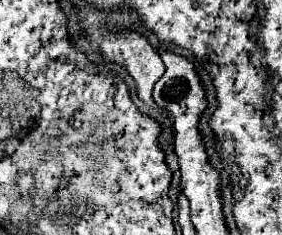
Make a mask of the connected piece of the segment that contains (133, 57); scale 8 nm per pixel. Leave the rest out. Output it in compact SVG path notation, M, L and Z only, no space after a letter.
M137 33L105 35L101 41L101 51L105 61L121 65L137 87L137 97L149 105L157 107L153 101L153 85L165 73L161 57L149 47L147 39Z

